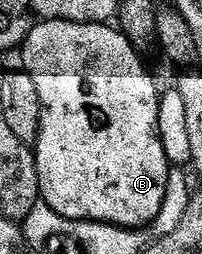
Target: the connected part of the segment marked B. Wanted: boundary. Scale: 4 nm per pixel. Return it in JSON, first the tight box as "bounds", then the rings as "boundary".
{"bounds":[21,20,173,230],"boundary":[[[43,20],[32,27],[31,33],[21,45],[23,52],[22,71],[28,72],[37,85],[37,98],[41,98],[41,118],[39,119],[39,139],[33,145],[35,165],[39,175],[39,195],[42,203],[48,204],[57,214],[67,220],[90,220],[97,224],[109,224],[117,228],[139,230],[154,225],[167,197],[167,183],[173,171],[165,158],[165,146],[159,137],[159,98],[161,88],[155,85],[153,77],[147,73],[143,60],[134,43],[123,35],[118,27],[110,23],[78,24],[68,20]]]}

